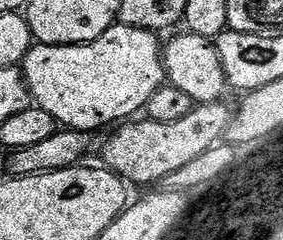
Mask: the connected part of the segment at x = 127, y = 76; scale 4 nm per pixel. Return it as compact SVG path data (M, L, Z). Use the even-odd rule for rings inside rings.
M115 23L111 29L104 31L104 35L100 35L100 39L90 41L87 45L35 44L22 60L20 68L30 89L33 104L48 111L48 115L57 119L59 126L76 129L80 133L90 133L105 125L117 126L133 118L130 117L133 113L141 114L148 99L156 95L161 85L167 84L164 45L159 34L121 23Z

